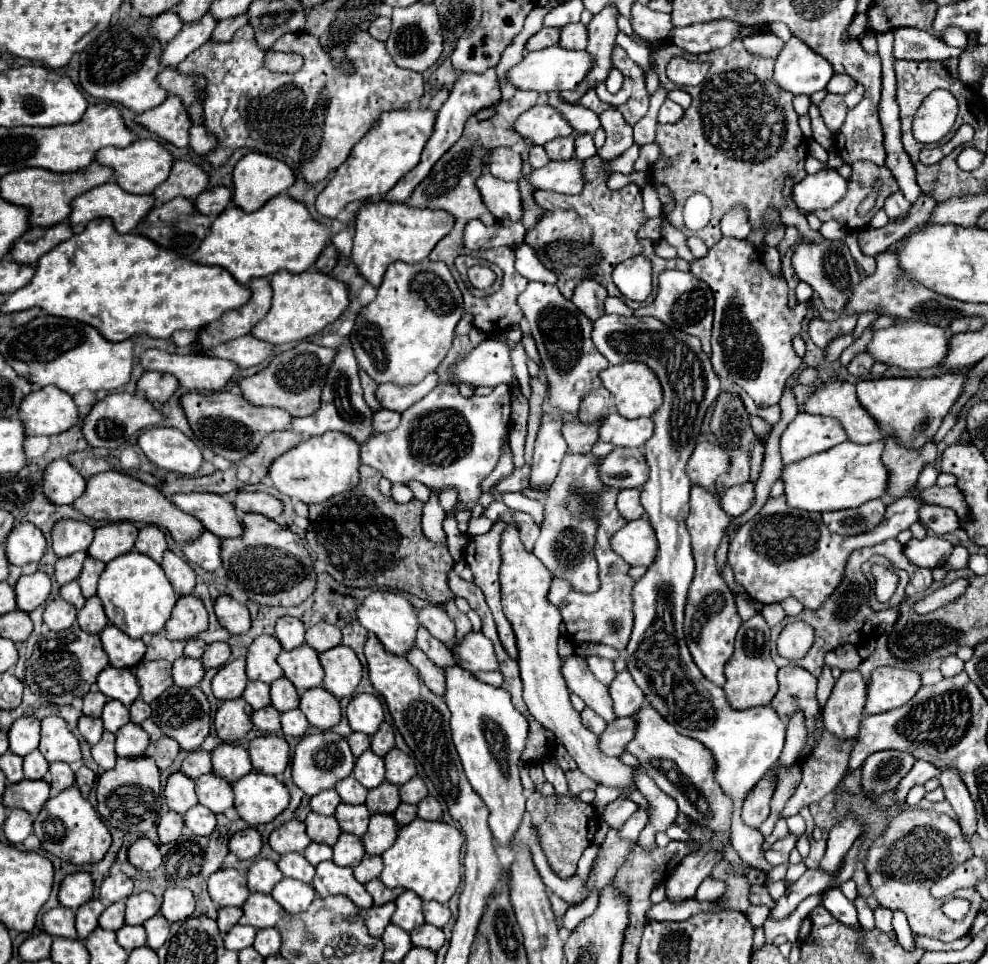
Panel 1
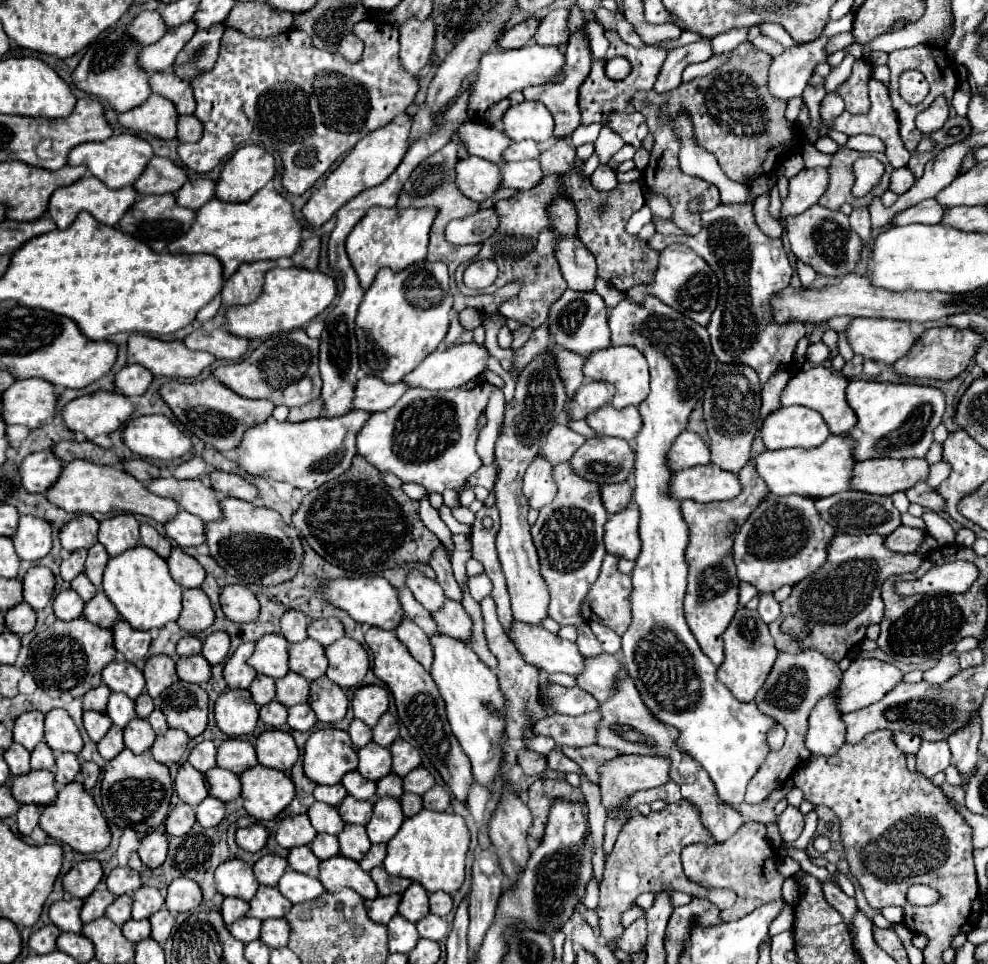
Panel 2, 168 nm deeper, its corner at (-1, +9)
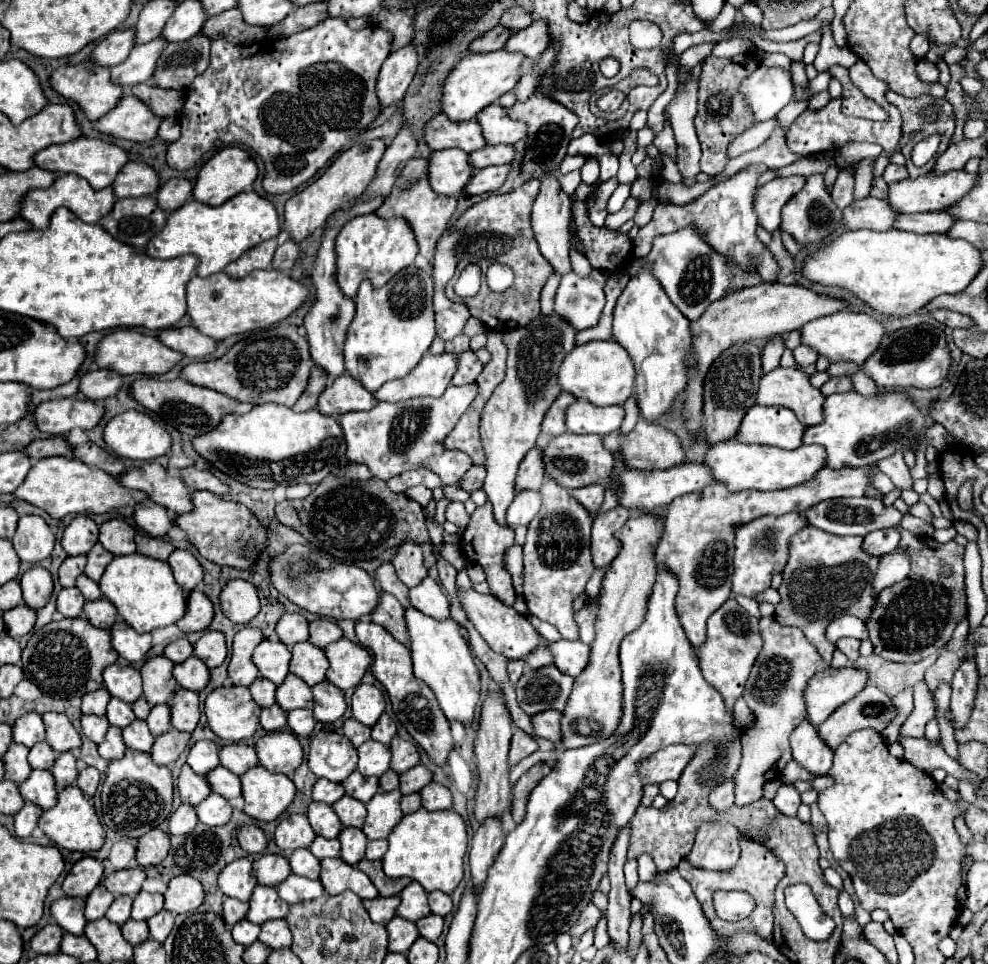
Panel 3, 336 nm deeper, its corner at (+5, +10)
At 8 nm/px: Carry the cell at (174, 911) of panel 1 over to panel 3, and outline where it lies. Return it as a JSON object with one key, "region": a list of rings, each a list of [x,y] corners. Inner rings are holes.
{"region":[[[177,875],[169,881],[169,889],[165,893],[165,909],[173,915],[193,913],[205,899],[205,891],[197,879],[191,875]]]}

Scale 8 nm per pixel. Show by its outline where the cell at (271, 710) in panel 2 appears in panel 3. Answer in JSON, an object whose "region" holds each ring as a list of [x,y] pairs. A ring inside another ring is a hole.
{"region":[[[279,705],[261,711],[261,727],[265,731],[281,731],[285,725],[287,725],[287,713]]]}

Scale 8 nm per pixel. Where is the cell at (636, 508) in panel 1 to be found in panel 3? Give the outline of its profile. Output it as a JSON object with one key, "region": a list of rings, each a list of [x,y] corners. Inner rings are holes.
{"region":[[[589,485],[589,487],[581,487],[581,489],[573,489],[571,495],[573,499],[577,499],[589,513],[595,513],[601,503],[603,503],[603,485]]]}

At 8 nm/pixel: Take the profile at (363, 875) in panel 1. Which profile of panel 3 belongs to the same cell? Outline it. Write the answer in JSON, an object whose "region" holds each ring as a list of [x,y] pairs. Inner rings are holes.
{"region":[[[379,839],[379,841],[369,841],[367,843],[367,859],[381,859],[383,855],[385,855],[385,851],[387,851],[387,841],[385,839]]]}

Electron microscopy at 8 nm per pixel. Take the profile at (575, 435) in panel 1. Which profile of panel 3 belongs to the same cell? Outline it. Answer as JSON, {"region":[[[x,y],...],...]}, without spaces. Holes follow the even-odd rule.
{"region":[[[533,447],[521,461],[517,479],[515,479],[515,491],[539,491],[543,485],[543,459],[541,459],[541,447]]]}

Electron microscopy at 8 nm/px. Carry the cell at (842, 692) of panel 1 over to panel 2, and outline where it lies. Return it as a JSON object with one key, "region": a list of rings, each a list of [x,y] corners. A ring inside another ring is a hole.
{"region":[[[833,690],[811,710],[805,746],[815,756],[833,756],[845,744],[845,734],[847,724],[843,724],[843,714],[839,712]]]}

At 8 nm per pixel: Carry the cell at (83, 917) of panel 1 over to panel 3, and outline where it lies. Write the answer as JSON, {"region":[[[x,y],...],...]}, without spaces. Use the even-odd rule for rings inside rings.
{"region":[[[97,885],[93,889],[93,893],[87,897],[87,907],[85,907],[85,917],[87,921],[95,921],[95,919],[101,919],[107,909],[111,907],[111,903],[115,901],[115,897],[103,887],[103,885]]]}

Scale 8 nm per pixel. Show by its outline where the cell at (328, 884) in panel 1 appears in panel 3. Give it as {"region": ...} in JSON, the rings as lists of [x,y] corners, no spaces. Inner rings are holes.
{"region":[[[339,857],[321,861],[321,883],[329,895],[339,895],[341,891],[351,889],[361,899],[373,899],[379,893],[363,871],[347,865]]]}

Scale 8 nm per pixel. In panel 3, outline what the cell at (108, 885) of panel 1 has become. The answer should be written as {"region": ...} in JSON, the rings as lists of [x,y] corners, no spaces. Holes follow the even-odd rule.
{"region":[[[123,869],[123,871],[115,871],[111,873],[103,885],[115,895],[129,895],[135,897],[141,891],[141,883],[145,881],[145,871],[143,869]]]}

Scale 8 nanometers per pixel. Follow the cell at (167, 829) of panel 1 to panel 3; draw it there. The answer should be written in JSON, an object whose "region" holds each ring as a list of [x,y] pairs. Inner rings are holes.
{"region":[[[183,803],[177,811],[171,813],[169,819],[169,831],[171,835],[187,835],[189,831],[193,831],[197,825],[197,813],[191,805]]]}

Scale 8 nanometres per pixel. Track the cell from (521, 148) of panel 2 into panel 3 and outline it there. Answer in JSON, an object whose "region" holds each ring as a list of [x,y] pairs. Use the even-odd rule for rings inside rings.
{"region":[[[485,145],[481,151],[473,151],[469,155],[469,161],[473,167],[483,169],[491,165],[501,165],[501,163],[511,163],[515,157],[513,145]]]}

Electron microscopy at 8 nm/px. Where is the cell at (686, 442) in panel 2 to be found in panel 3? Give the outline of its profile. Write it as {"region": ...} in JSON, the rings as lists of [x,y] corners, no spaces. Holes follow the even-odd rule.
{"region":[[[639,419],[635,429],[627,435],[623,435],[619,429],[603,437],[605,449],[613,453],[615,459],[623,459],[623,463],[631,469],[641,469],[641,471],[653,471],[653,469],[669,469],[673,465],[679,465],[685,461],[685,451],[679,443],[679,439],[665,427],[645,423],[645,419]]]}

